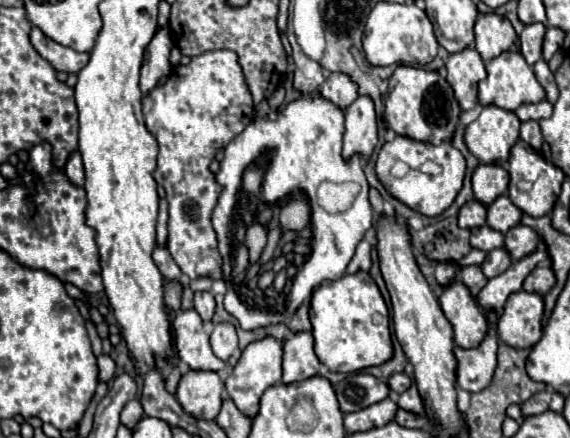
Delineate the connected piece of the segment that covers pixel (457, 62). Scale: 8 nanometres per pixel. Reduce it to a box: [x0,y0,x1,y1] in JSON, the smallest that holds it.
[447,48,487,110]

